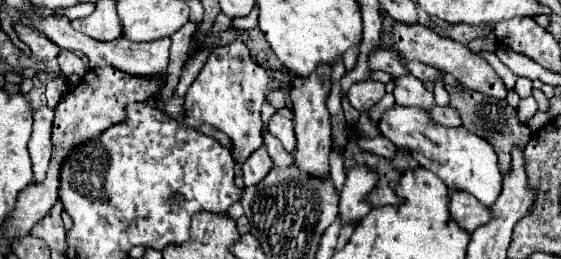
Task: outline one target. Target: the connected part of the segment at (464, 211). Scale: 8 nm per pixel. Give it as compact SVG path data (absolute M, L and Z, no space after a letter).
M450 192L450 216L454 222L466 232L474 232L476 228L490 222L490 210L480 204L472 194L466 192Z

